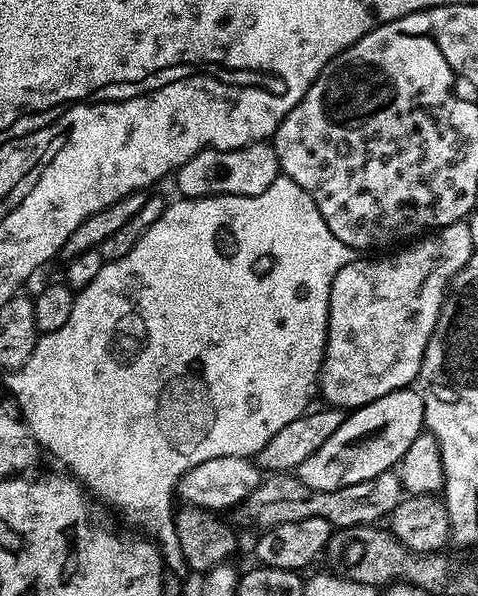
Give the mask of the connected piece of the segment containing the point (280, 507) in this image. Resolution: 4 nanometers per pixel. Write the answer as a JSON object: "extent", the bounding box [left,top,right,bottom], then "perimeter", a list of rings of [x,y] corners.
{"extent":[232,470,403,529],"perimeter":[[[396,470],[379,473],[379,477],[371,477],[371,481],[359,481],[359,485],[343,485],[339,489],[320,491],[303,485],[293,473],[273,473],[262,478],[261,484],[254,489],[236,507],[232,508],[234,515],[241,523],[254,523],[257,529],[268,529],[275,525],[287,525],[287,521],[307,521],[307,517],[323,517],[332,527],[367,527],[382,522],[381,518],[392,516],[393,510],[401,503],[403,492],[401,490],[401,476]]]}

